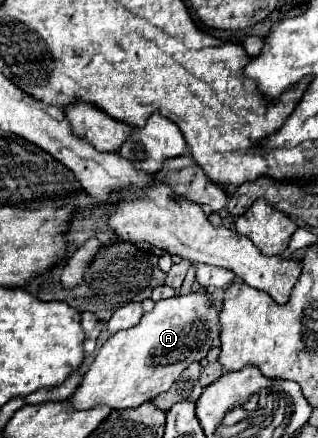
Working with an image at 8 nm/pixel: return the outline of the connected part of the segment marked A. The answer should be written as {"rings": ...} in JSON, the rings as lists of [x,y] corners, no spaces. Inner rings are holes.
{"rings":[[[201,292],[161,300],[151,312],[143,314],[139,324],[113,334],[99,348],[99,354],[67,402],[75,410],[95,406],[109,406],[113,410],[137,408],[169,390],[191,362],[205,358],[215,338],[219,338],[219,312]]]}

